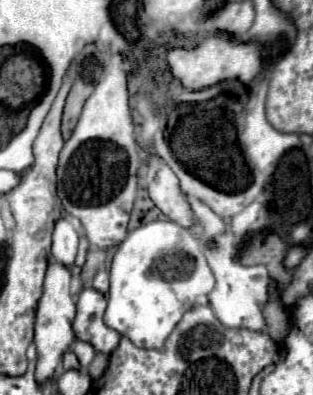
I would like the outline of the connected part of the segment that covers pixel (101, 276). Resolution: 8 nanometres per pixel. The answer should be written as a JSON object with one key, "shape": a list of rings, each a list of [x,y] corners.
{"shape":[[[99,271],[99,273],[93,277],[91,287],[97,289],[97,291],[101,291],[101,293],[107,293],[107,289],[109,289],[109,273],[107,273],[107,271]]]}

